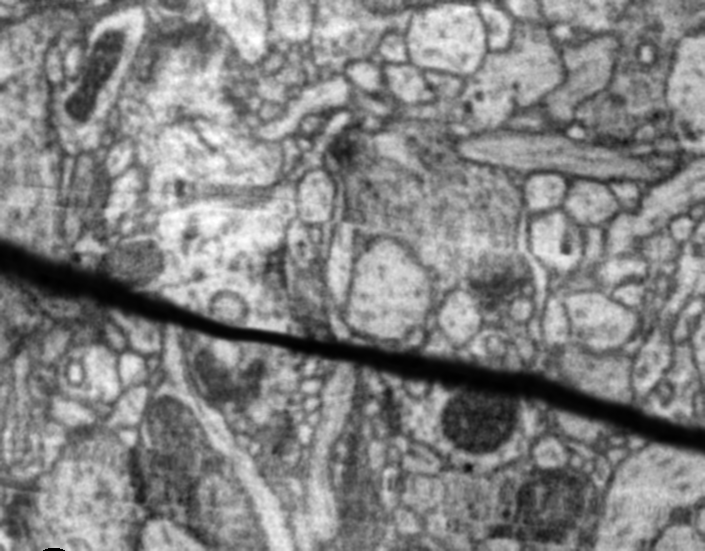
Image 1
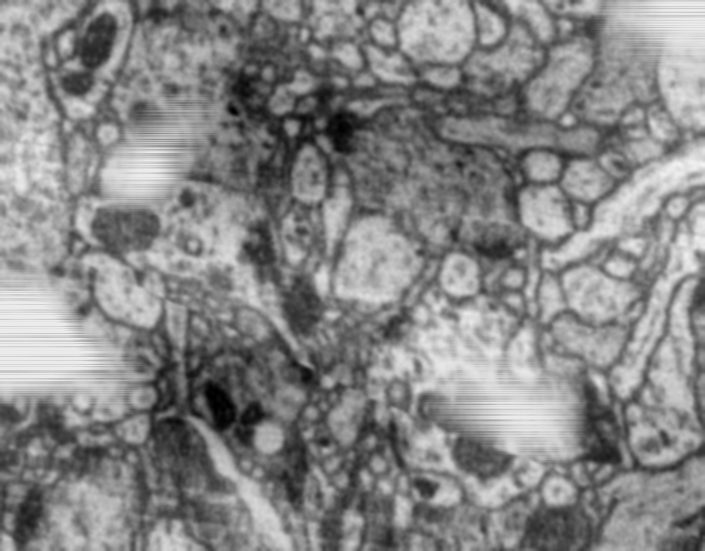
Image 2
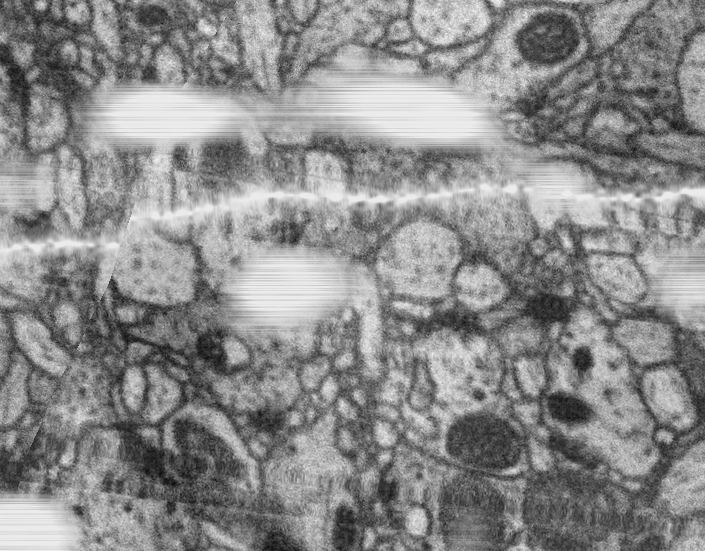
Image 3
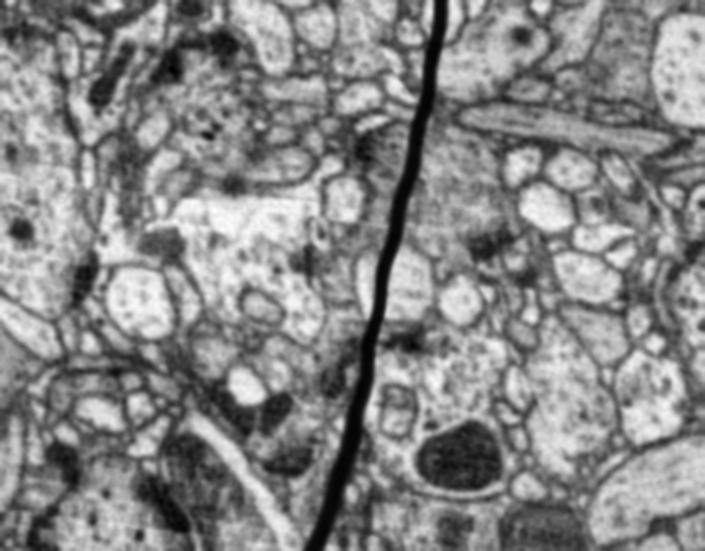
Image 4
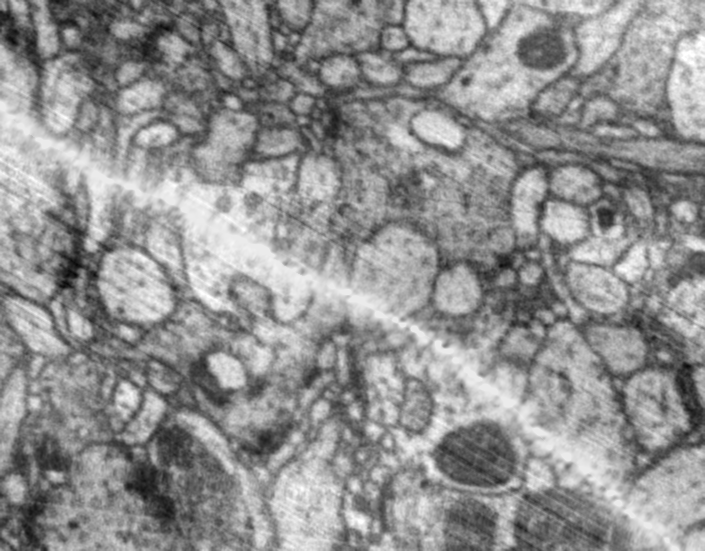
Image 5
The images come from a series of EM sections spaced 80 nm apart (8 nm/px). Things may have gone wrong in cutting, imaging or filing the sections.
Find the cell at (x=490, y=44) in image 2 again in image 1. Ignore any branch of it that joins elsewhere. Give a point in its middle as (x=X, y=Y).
(x=500, y=24)

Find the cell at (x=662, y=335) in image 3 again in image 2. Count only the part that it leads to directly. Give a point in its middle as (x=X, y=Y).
(x=602, y=347)

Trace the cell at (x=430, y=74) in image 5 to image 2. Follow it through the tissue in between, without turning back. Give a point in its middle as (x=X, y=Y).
(x=388, y=66)

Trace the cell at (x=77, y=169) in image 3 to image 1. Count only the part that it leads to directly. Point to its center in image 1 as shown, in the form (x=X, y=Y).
(x=207, y=248)

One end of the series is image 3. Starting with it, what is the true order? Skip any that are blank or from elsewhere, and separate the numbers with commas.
3, 5, 4, 1, 2

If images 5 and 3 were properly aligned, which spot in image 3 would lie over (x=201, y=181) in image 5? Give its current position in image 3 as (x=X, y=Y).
(x=207, y=172)

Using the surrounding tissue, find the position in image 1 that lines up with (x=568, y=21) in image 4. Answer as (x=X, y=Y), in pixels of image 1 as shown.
(x=590, y=49)

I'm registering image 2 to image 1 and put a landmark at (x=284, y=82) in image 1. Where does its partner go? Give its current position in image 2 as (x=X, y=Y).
(x=276, y=64)

